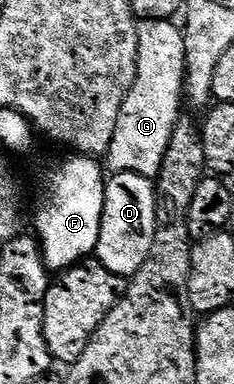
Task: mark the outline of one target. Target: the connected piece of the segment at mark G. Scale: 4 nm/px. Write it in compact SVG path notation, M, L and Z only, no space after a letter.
M142 19L138 22L138 71L123 103L107 154L114 174L135 172L153 179L163 164L172 133L181 117L189 50L182 33L173 24L169 19Z

